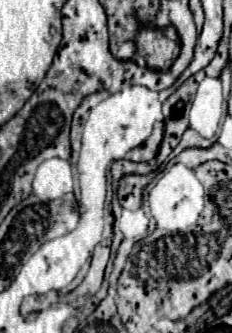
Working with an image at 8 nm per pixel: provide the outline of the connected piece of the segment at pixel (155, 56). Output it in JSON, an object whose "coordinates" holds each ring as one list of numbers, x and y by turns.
{"coordinates":[[148,27,142,29,136,37,136,51,146,59,146,65,156,71,168,71,174,63,172,59,178,57,180,45,166,35,162,35,160,29]]}

